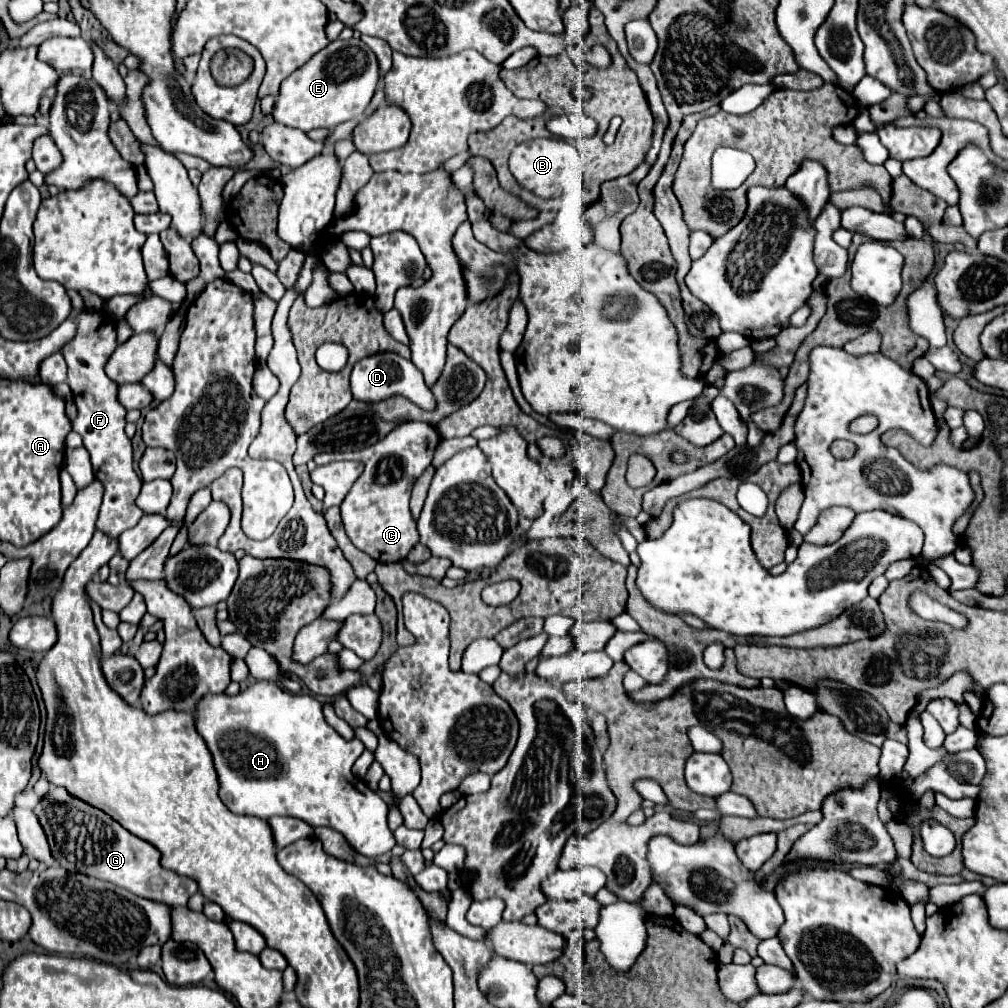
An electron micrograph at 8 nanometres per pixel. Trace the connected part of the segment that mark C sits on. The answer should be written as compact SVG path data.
M419 421L401 423L395 427L383 441L355 451L355 453L321 453L315 455L317 465L327 465L333 461L361 461L365 471L353 483L353 489L347 493L345 501L341 503L341 519L351 543L373 557L375 561L401 561L407 553L417 545L419 535L415 521L409 511L409 495L415 479L425 471L425 467L433 459L433 451L439 443L437 431Z

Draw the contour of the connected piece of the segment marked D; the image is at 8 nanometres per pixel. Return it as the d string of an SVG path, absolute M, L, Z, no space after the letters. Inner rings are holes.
M381 353L381 355L371 355L355 363L351 371L351 393L353 399L363 401L363 403L379 403L391 397L407 397L415 405L419 405L423 411L435 411L437 403L429 387L425 387L421 371L413 367L411 361L395 355L395 353Z

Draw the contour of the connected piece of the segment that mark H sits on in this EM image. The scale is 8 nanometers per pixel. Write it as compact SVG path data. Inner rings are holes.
M257 681L253 683L251 687L247 687L243 693L235 695L235 697L229 697L229 695L209 695L209 699L201 701L201 707L195 711L195 715L199 717L197 719L197 729L201 731L201 737L205 739L205 743L209 743L209 751L213 753L213 759L215 759L215 767L217 767L217 775L219 775L219 797L221 801L237 815L255 815L255 817L261 817L261 819L269 819L269 817L275 817L275 815L289 815L289 817L297 817L297 819L303 819L305 823L313 825L313 827L331 827L335 831L339 831L347 843L361 855L365 857L375 857L375 855L383 855L383 853L389 853L393 847L395 847L395 839L393 839L393 833L391 829L385 825L385 815L387 815L387 803L377 795L373 793L371 789L365 787L365 783L361 779L357 779L353 773L351 773L351 765L355 763L355 759L365 751L365 745L361 743L361 739L355 735L351 741L343 739L333 727L329 727L323 719L323 713L321 713L321 703L311 697L311 695L291 695L289 691L281 689L277 683L271 683L271 681Z

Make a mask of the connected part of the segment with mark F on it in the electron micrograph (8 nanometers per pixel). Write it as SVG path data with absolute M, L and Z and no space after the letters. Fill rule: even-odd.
M103 311L79 313L77 321L79 321L77 339L73 339L73 343L67 343L63 349L67 367L69 367L67 383L75 395L75 405L77 405L73 431L77 431L83 437L83 445L91 455L95 479L99 479L105 489L95 529L109 537L119 537L125 529L135 527L137 521L143 517L143 511L137 511L137 505L135 505L135 497L139 495L143 483L133 471L131 441L123 431L127 411L117 403L117 383L109 381L103 371L109 355L117 347L115 325L111 317Z

